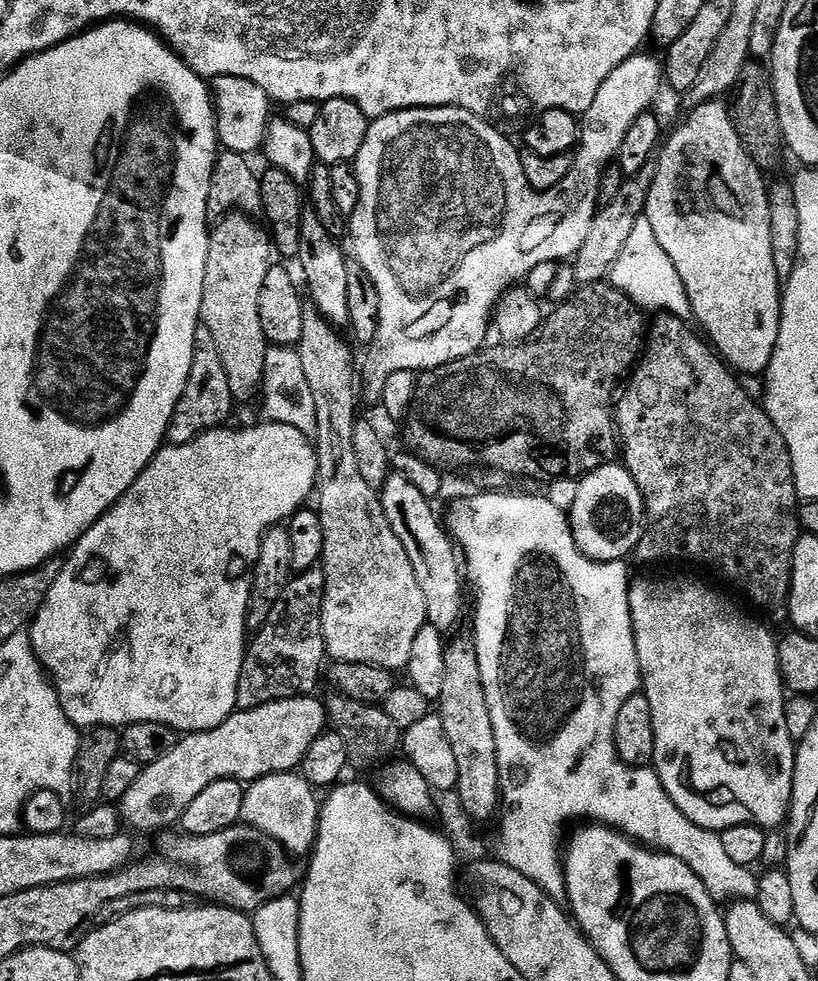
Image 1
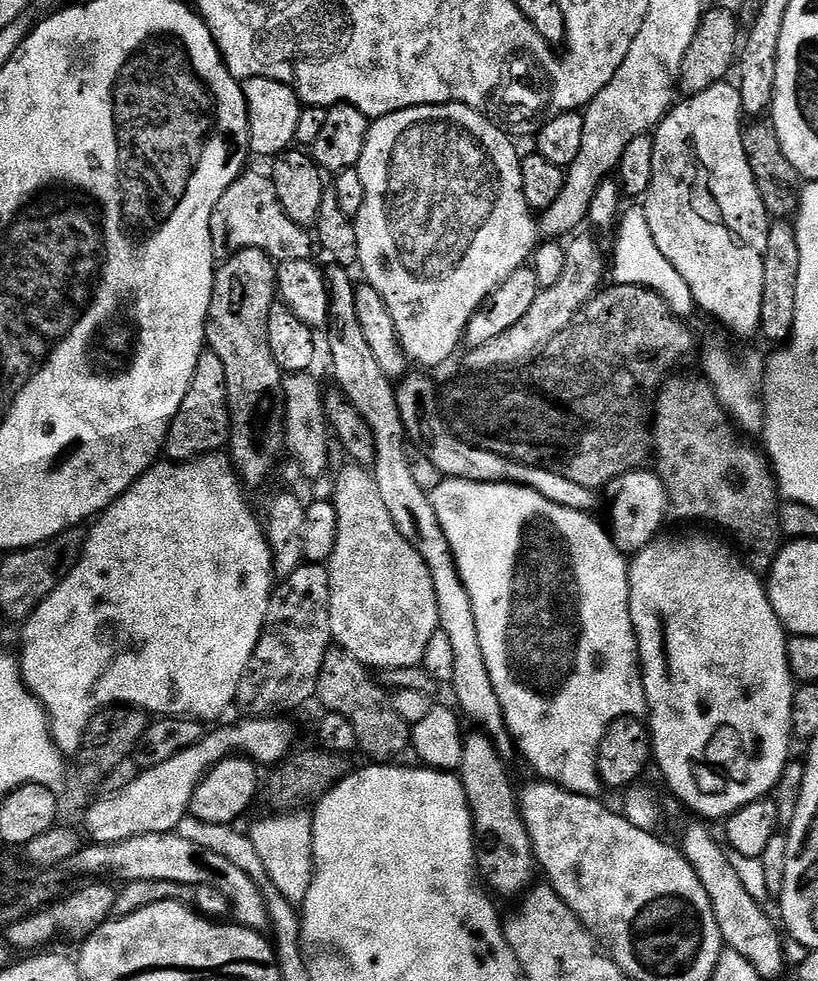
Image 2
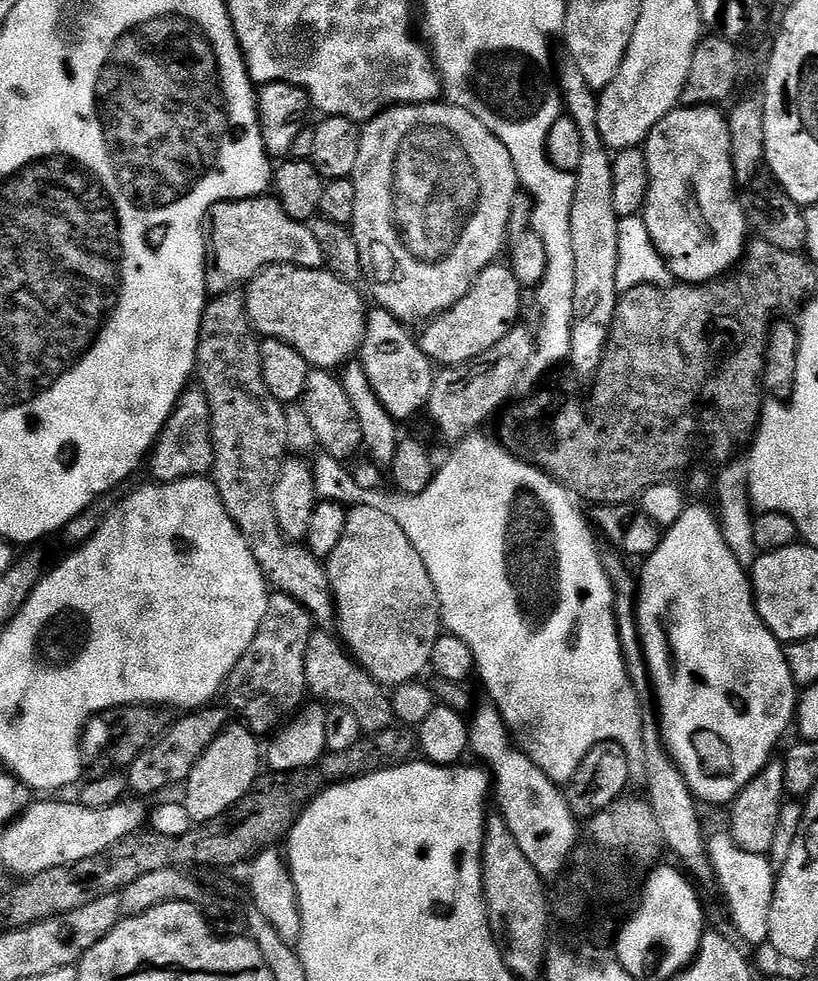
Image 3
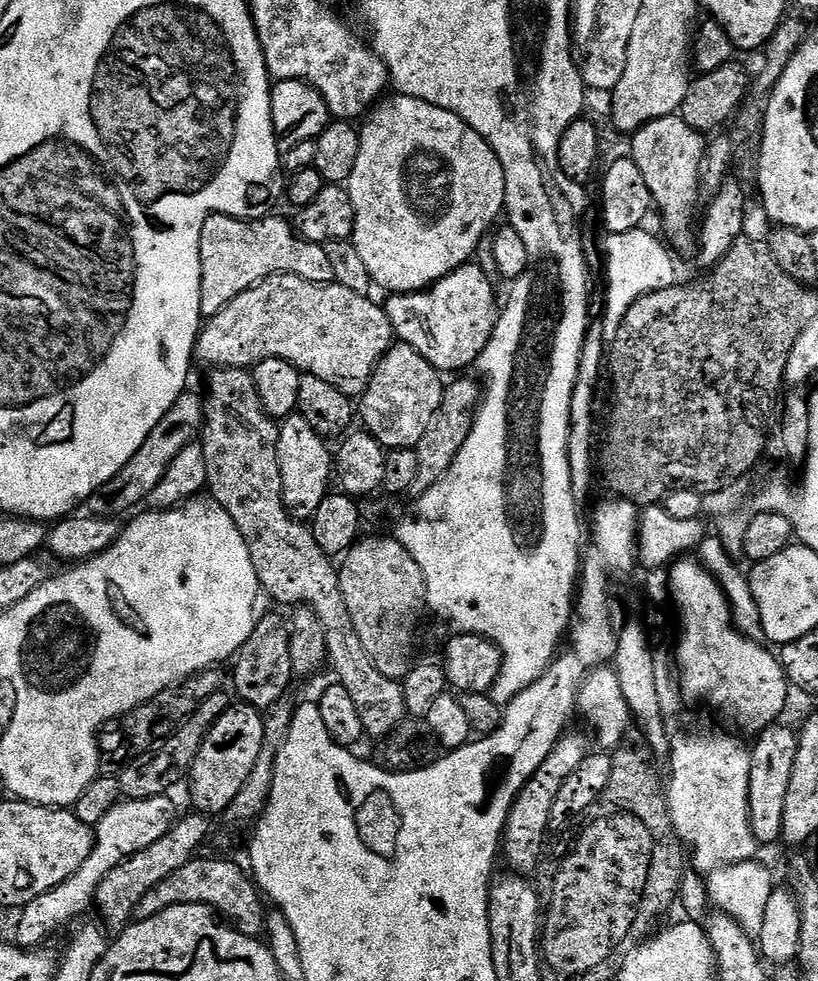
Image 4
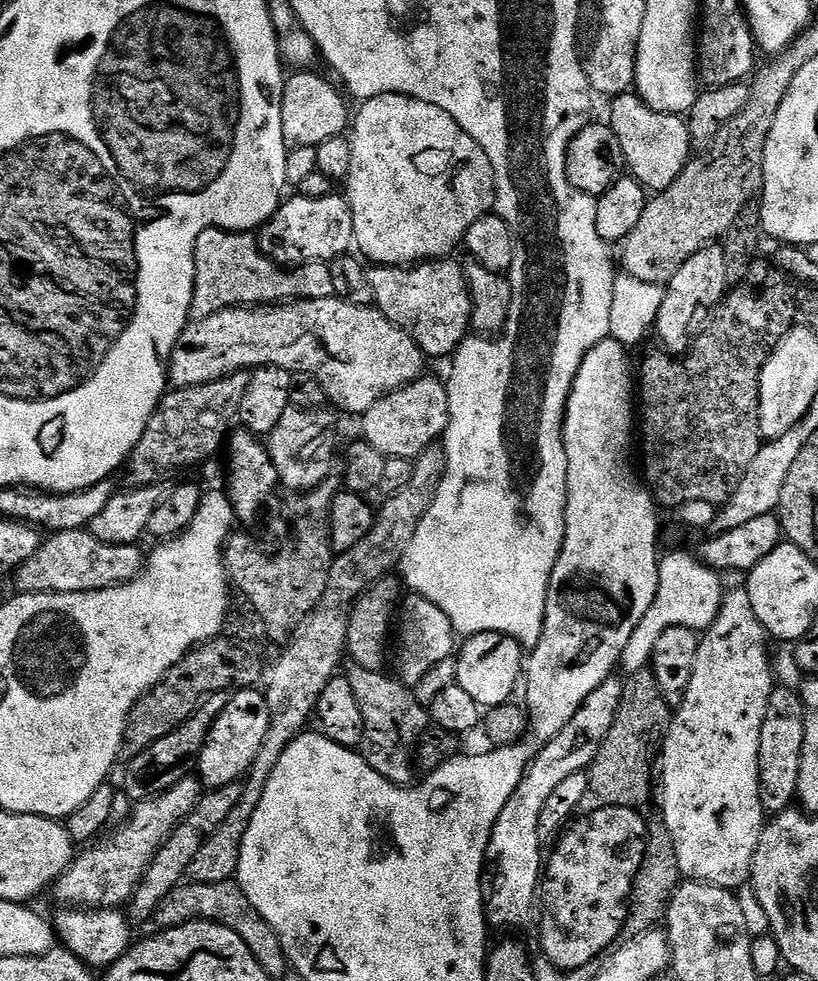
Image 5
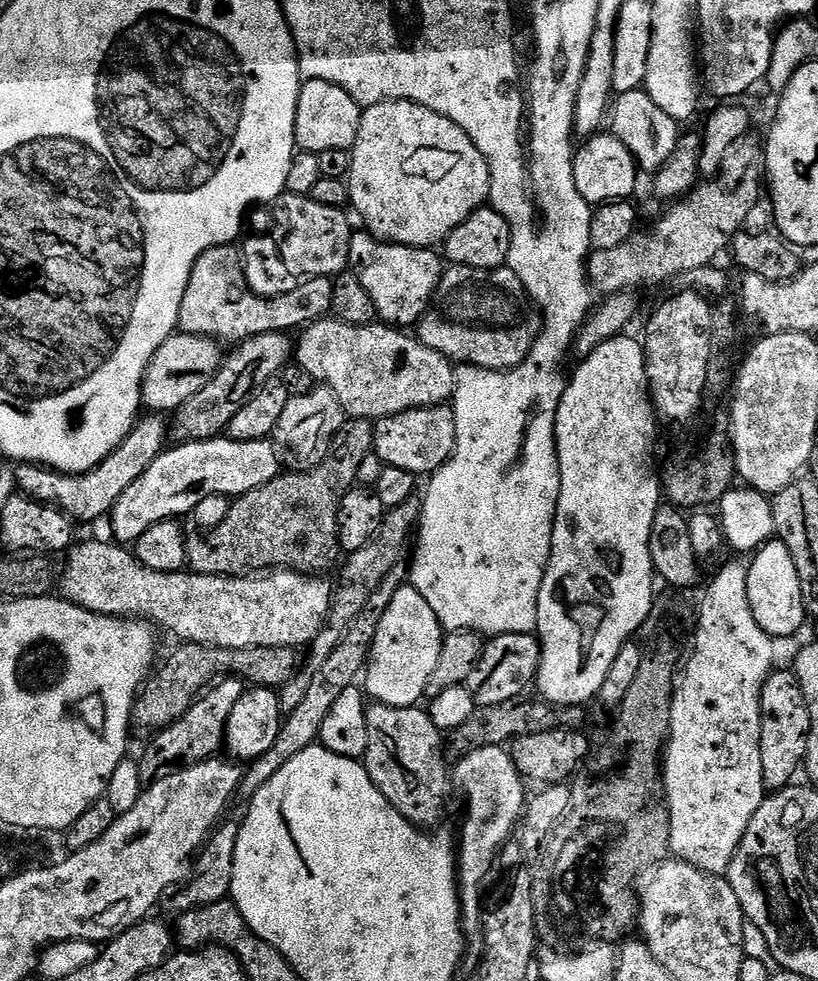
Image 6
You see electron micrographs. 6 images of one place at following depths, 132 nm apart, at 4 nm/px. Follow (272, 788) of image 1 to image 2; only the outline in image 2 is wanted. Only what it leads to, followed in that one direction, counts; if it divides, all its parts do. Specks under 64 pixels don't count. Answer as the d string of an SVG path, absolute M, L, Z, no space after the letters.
M304 810L269 817L269 820L258 821L250 830L257 858L264 869L267 883L292 905L303 905L312 885L312 817Z

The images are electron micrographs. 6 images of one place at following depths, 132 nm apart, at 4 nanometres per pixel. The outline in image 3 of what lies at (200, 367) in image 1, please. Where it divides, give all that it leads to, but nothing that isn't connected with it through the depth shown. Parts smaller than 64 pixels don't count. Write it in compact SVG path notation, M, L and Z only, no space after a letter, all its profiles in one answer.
M189 386L180 395L172 417L164 424L150 453L146 468L152 471L151 479L157 484L169 484L195 476L207 477L214 466L214 446L212 445L212 415L210 402L204 389Z

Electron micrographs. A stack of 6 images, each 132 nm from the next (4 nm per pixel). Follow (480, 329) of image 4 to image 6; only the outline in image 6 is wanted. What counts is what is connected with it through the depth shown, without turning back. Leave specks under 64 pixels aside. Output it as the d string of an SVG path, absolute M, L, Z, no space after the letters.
M367 230L353 231L348 262L361 289L368 293L371 307L381 321L401 330L416 326L428 312L446 268L430 248L407 248L376 239Z

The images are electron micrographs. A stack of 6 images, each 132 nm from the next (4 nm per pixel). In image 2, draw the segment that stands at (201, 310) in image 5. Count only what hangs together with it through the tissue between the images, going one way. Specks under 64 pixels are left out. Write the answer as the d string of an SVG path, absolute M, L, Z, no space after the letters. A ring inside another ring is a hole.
M249 171L240 175L232 185L218 198L210 218L210 238L212 254L217 261L223 262L234 252L244 248L253 248L265 252L273 261L306 260L314 252L314 240L305 229L299 228L283 212L272 190L267 175ZM249 175L249 176L248 176Z

